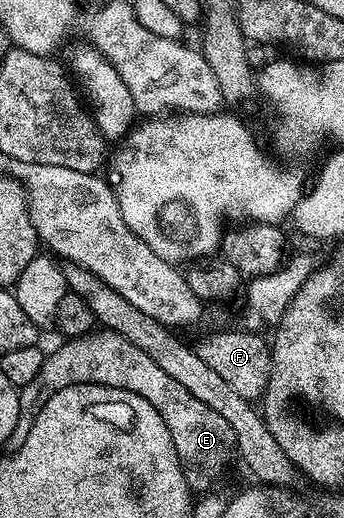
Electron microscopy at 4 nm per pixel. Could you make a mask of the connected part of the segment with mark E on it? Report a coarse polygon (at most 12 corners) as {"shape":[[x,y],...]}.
{"shape":[[108,331],[47,356],[46,391],[103,385],[148,399],[186,486],[208,492],[236,435],[156,359]]}

